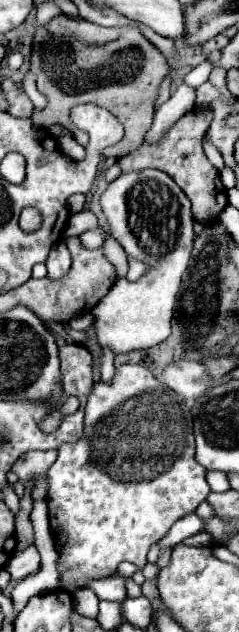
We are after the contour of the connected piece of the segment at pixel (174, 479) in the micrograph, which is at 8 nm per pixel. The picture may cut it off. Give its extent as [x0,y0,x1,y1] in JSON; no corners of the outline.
[48,364,210,590]

